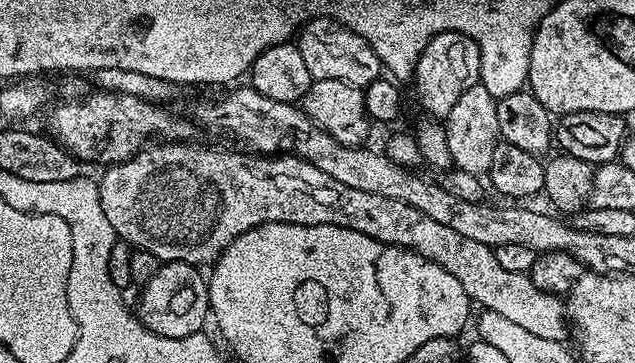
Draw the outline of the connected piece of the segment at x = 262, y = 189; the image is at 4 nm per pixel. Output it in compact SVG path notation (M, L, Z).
M228 150L225 154L225 172L223 178L219 178L225 182L217 182L219 200L211 202L211 214L189 212L189 216L157 216L161 214L157 210L159 204L153 208L151 204L131 204L133 190L123 190L123 186L111 184L109 178L106 180L102 175L97 180L101 210L105 210L105 218L109 218L109 226L113 226L116 237L130 244L132 249L153 254L160 262L172 260L196 266L210 265L219 259L236 236L262 224L341 226L357 230L382 244L415 252L421 258L441 266L441 270L449 270L449 274L453 274L453 278L465 286L465 294L480 309L496 311L502 317L509 318L514 325L537 334L538 338L562 341L567 328L569 332L569 317L564 301L545 290L537 290L528 273L513 274L510 270L504 270L497 263L494 248L473 242L473 238L464 238L462 234L457 234L457 230L441 226L441 222L429 218L429 214L421 214L421 210L413 210L413 206L397 202L397 198L353 190L353 186L345 186L337 182L337 178L329 178L325 170L317 170L317 166L298 156L248 154L239 150L239 158L235 158L235 150Z

